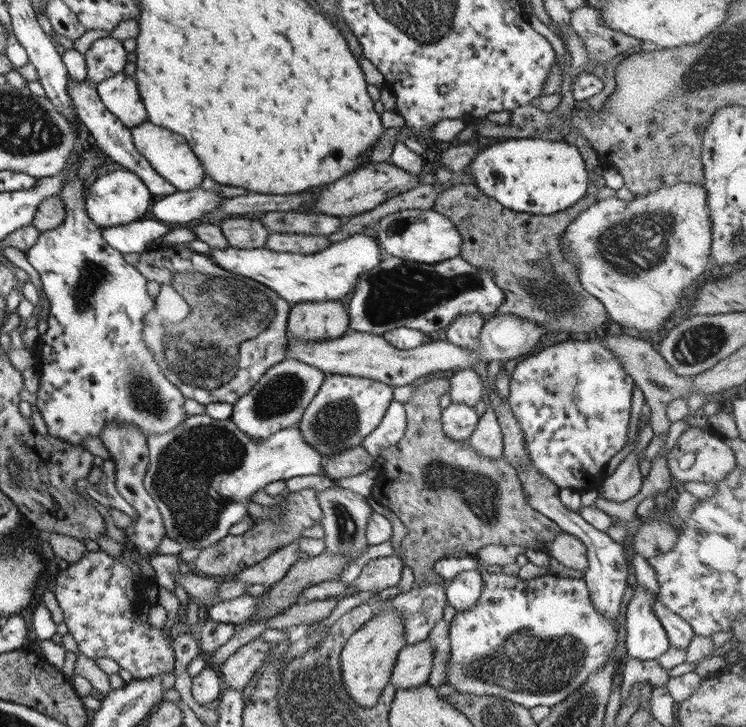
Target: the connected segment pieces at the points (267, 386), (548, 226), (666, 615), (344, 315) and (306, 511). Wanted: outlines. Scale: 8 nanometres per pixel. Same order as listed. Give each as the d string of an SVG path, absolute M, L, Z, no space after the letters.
M286 358L280 364L272 366L250 391L235 402L230 419L250 439L256 439L258 443L262 443L268 437L276 435L278 431L296 427L300 423L304 411L318 394L325 376L322 371L312 366Z
M473 184L452 185L444 189L432 204L432 210L445 216L457 228L461 236L459 256L476 268L485 268L491 272L497 287L504 291L504 303L498 307L497 314L515 315L532 323L546 327L549 333L594 332L599 326L610 321L604 306L590 295L579 281L577 266L568 262L561 249L561 236L572 221L589 206L599 202L596 194L586 193L578 202L556 214L533 215L516 212L488 198Z
M656 598L653 602L653 611L667 632L670 646L686 649L692 637L695 636L690 623L680 618L680 616L672 612L669 608L666 608L660 602L659 598Z
M302 302L292 305L287 332L296 340L324 341L349 333L349 314L342 302Z
M304 488L291 492L280 503L283 515L273 521L262 521L259 525L254 524L242 535L226 535L218 542L203 548L201 553L193 560L194 566L203 576L230 576L242 573L246 568L258 564L268 558L274 551L288 546L296 538L300 538L300 532L321 522L323 515L317 496L319 492L314 488Z

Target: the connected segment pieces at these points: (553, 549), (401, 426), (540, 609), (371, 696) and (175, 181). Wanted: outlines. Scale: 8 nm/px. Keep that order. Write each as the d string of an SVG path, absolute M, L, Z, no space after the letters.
M560 533L551 541L547 550L551 558L568 568L584 571L588 568L587 546L581 540L568 533Z
M393 400L387 408L382 422L376 426L376 430L370 436L364 438L362 443L362 446L368 451L373 460L381 456L381 450L396 445L404 437L407 421L407 412L404 405Z
M483 571L481 575L483 576L482 580L484 580L484 589L482 589L482 594L476 606L473 606L470 610L457 610L456 616L449 626L452 657L448 661L446 684L454 686L457 690L456 692L475 694L476 696L492 695L502 697L529 709L535 706L552 707L566 700L568 696L580 689L589 676L596 674L607 664L609 656L616 650L616 644L618 644L618 622L616 619L603 617L595 609L586 582L583 579L542 575L532 578L532 580L523 580L523 578L518 577L518 574L490 573L488 571Z
M394 609L382 611L367 621L346 641L340 655L343 681L349 695L361 707L373 707L390 682L400 652L406 644L405 622Z
M148 120L132 128L131 133L134 146L138 149L138 152L162 178L173 184L178 191L194 190L204 182L204 178L207 176L206 171L187 140L180 134L176 134L168 128L156 126Z

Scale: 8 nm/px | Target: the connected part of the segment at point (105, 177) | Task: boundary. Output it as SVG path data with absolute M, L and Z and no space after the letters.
M119 168L119 170L104 172L96 178L85 196L85 209L88 218L102 229L109 226L131 224L133 220L148 217L154 199L154 195L137 177L137 174L128 169Z

